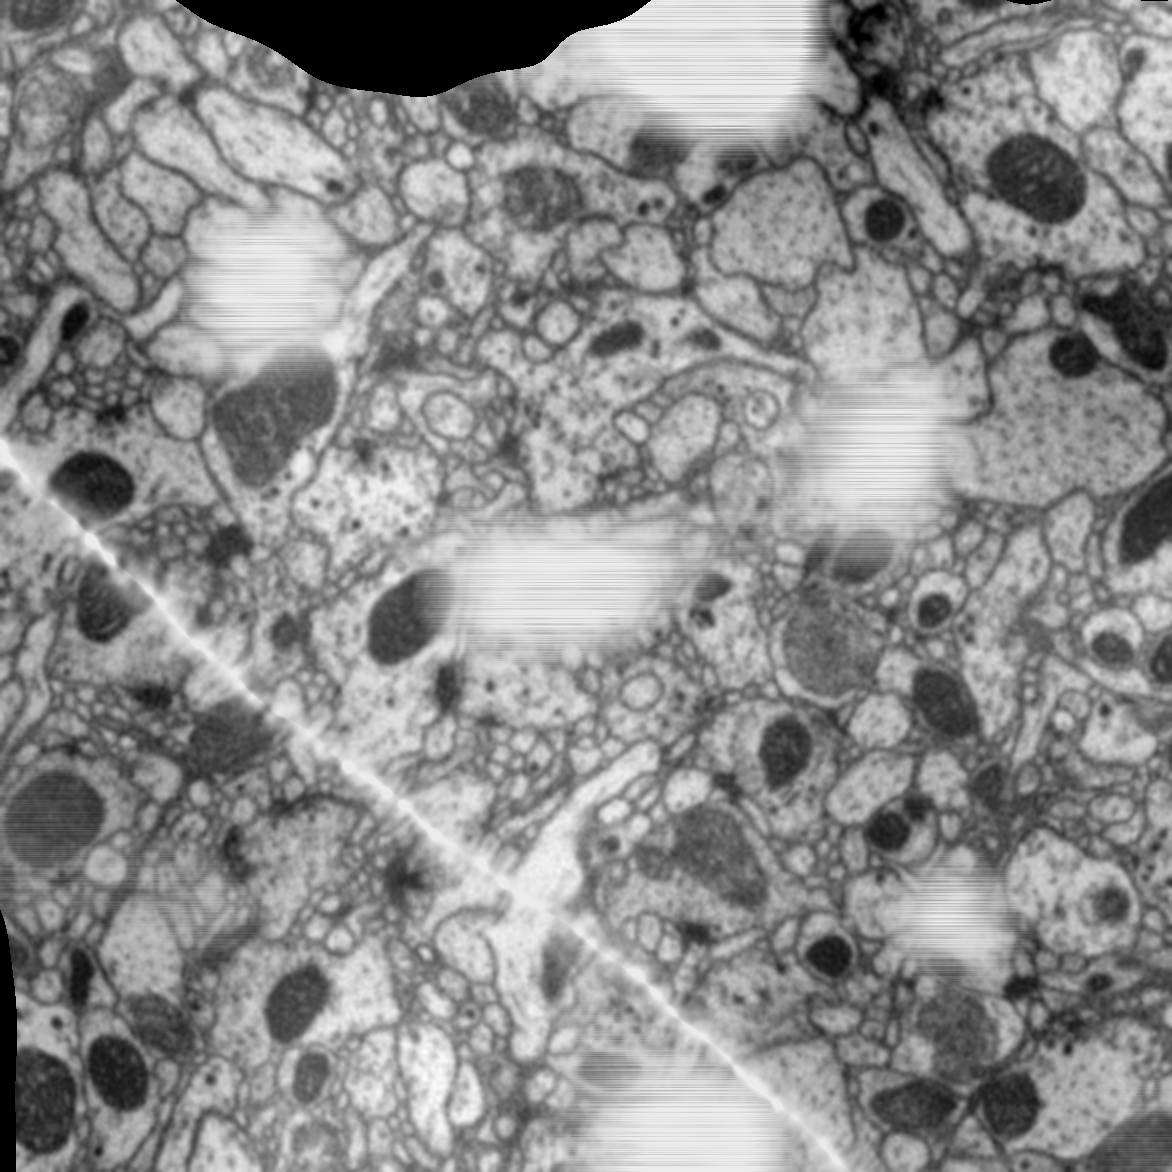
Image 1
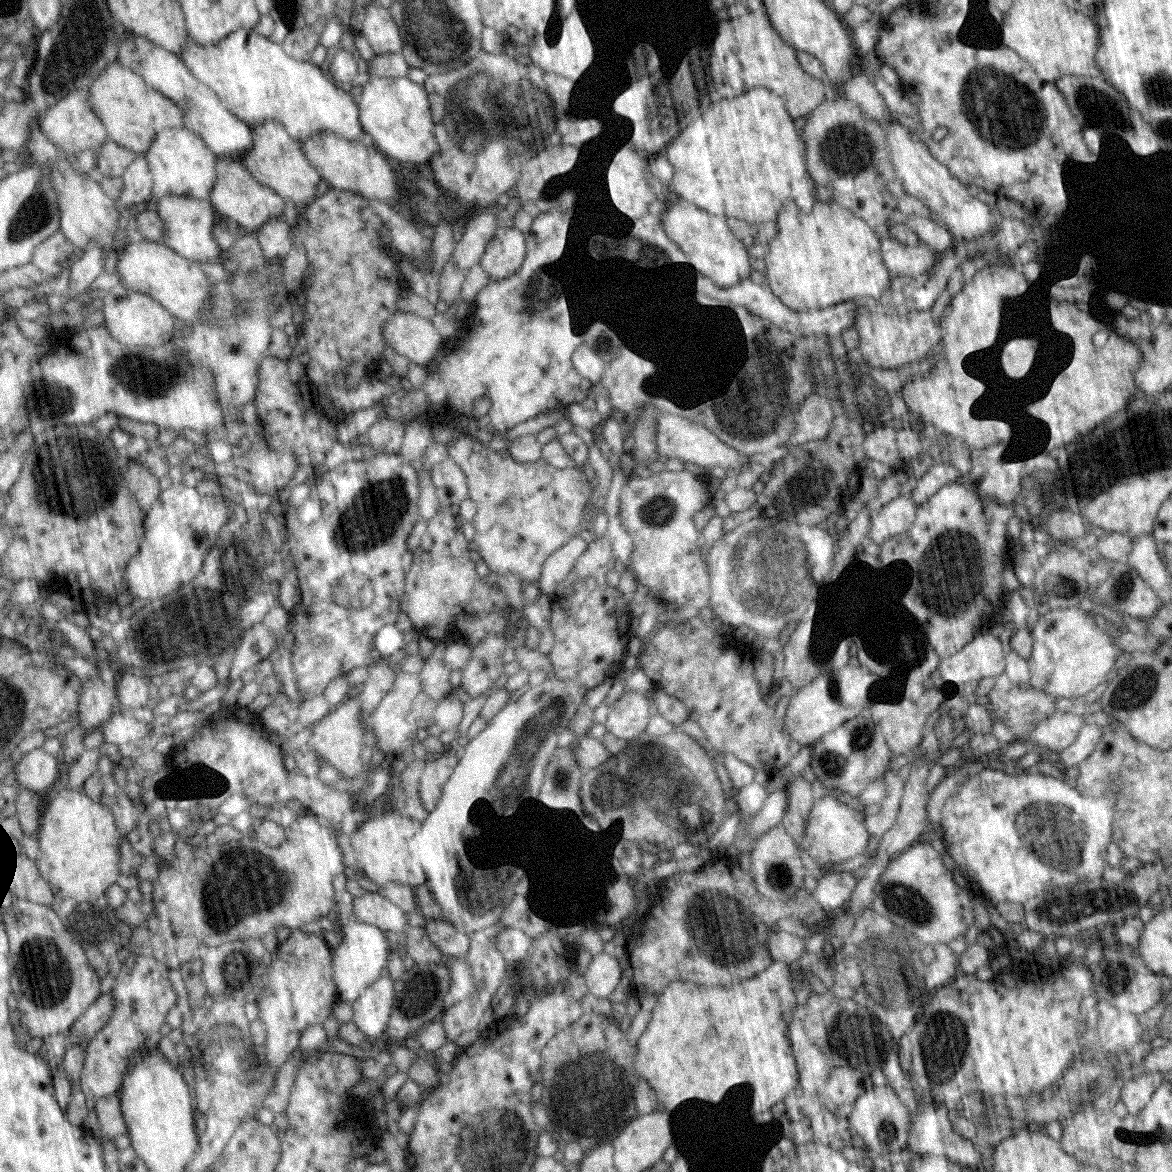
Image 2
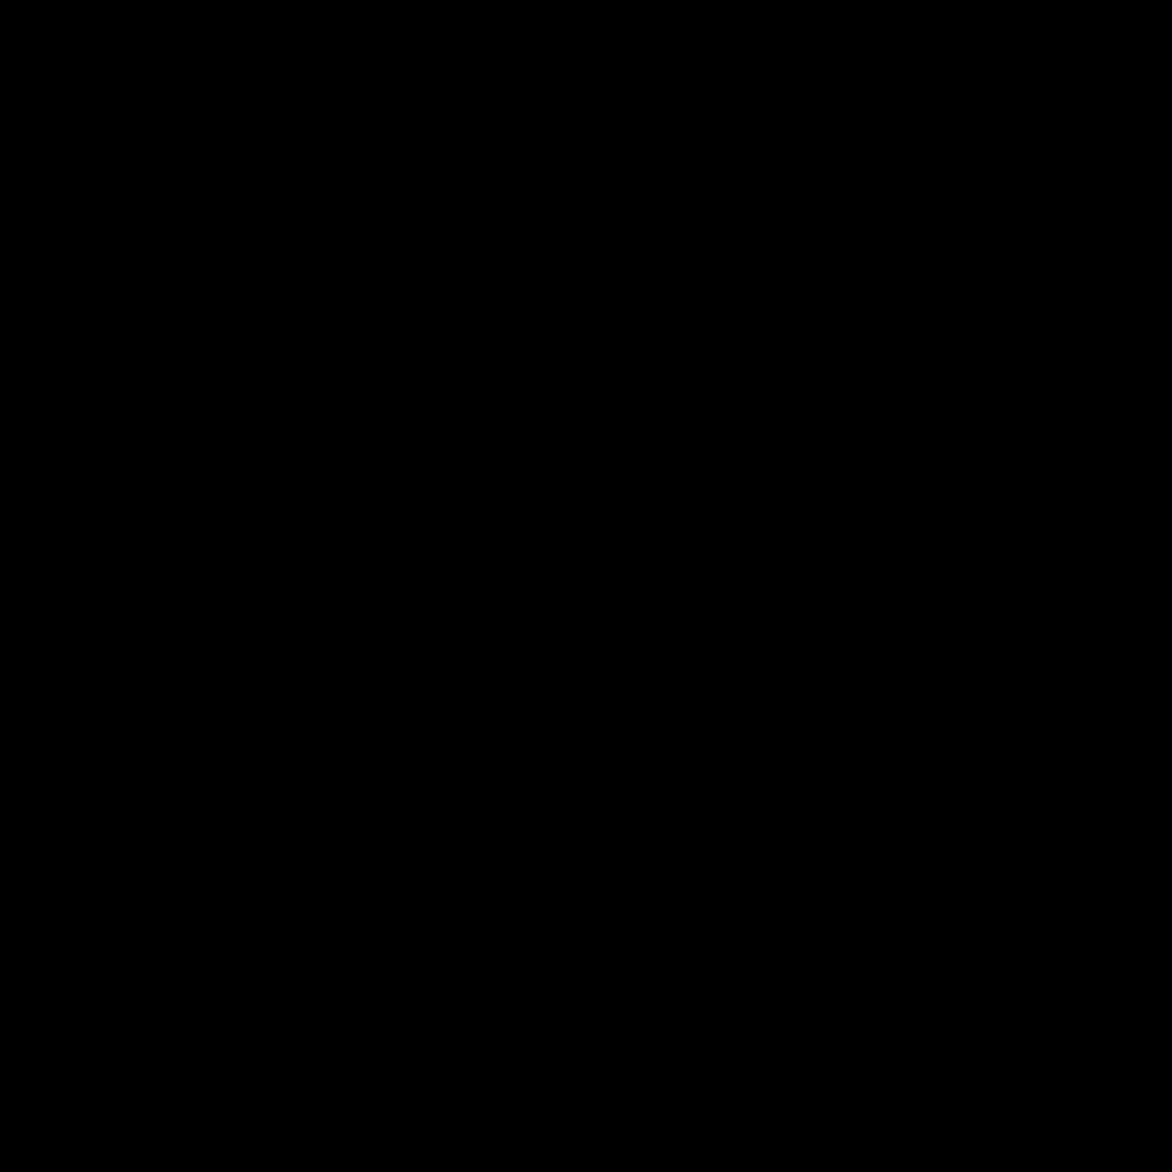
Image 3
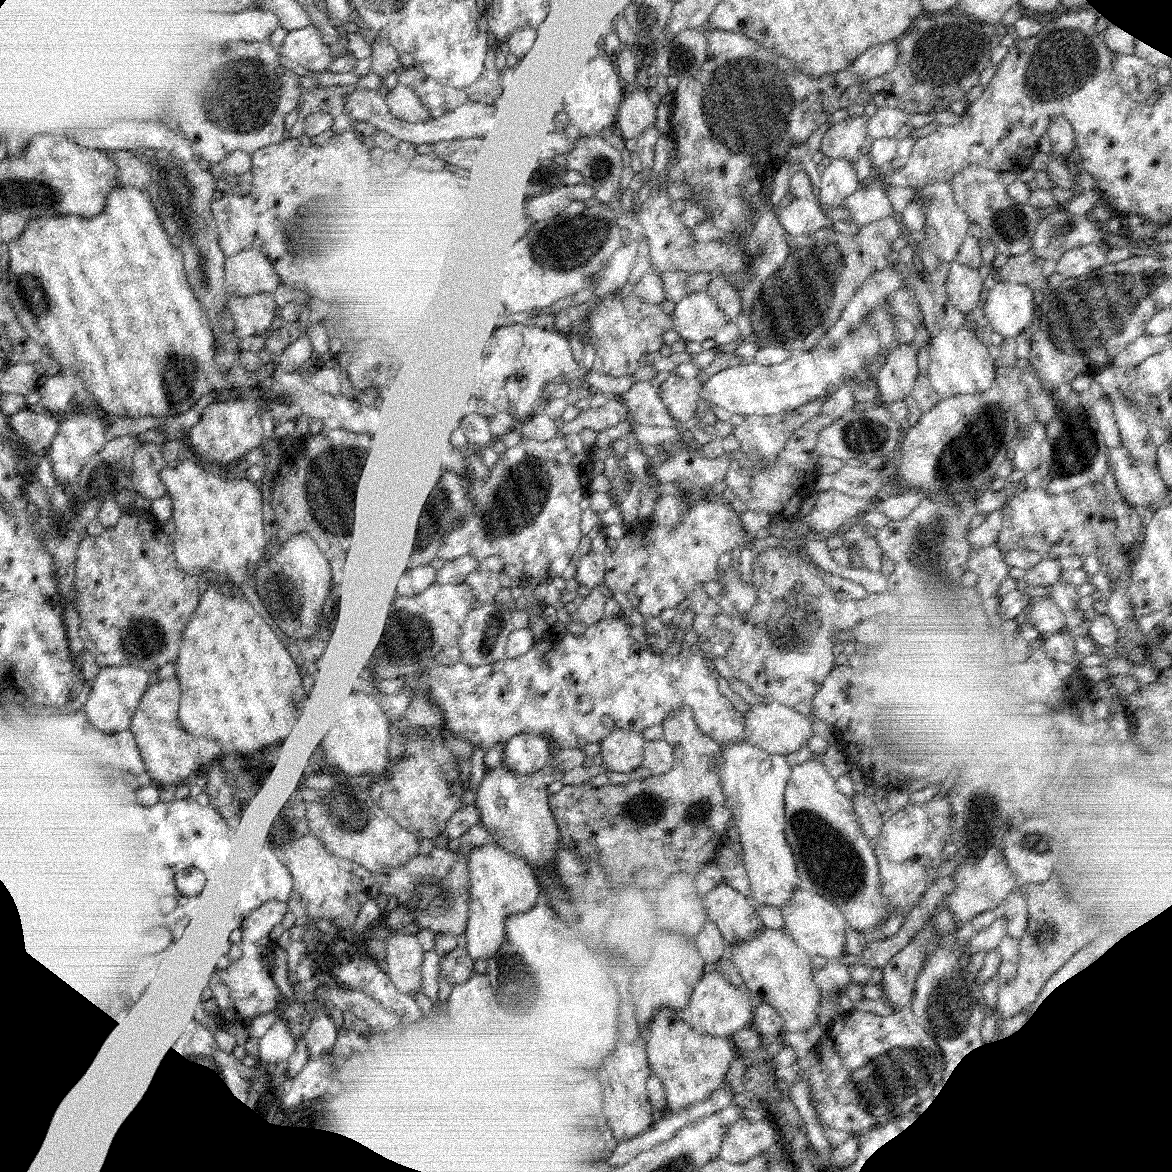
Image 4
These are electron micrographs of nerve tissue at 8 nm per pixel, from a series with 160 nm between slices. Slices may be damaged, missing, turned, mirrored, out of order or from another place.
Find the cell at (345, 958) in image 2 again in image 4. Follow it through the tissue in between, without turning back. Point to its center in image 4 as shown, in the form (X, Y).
(1008, 308)

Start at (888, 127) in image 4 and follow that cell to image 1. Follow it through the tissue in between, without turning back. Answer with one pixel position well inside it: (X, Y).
(685, 1052)

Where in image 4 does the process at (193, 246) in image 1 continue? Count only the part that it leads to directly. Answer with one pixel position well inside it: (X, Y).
(718, 1007)

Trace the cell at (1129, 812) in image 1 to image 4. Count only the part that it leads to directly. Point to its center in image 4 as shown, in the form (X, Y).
(307, 48)

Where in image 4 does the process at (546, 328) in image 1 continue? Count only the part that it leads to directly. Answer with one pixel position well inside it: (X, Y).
(526, 753)

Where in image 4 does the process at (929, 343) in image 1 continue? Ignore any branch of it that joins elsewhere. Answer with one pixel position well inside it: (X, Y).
(146, 480)

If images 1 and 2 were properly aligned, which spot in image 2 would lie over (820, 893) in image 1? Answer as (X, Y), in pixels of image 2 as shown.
(760, 819)

